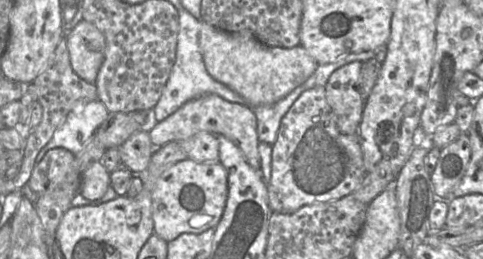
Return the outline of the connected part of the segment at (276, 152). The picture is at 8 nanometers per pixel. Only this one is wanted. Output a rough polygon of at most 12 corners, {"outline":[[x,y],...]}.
{"outline":[[325,86],[282,118],[271,212],[342,198],[366,174]]}

